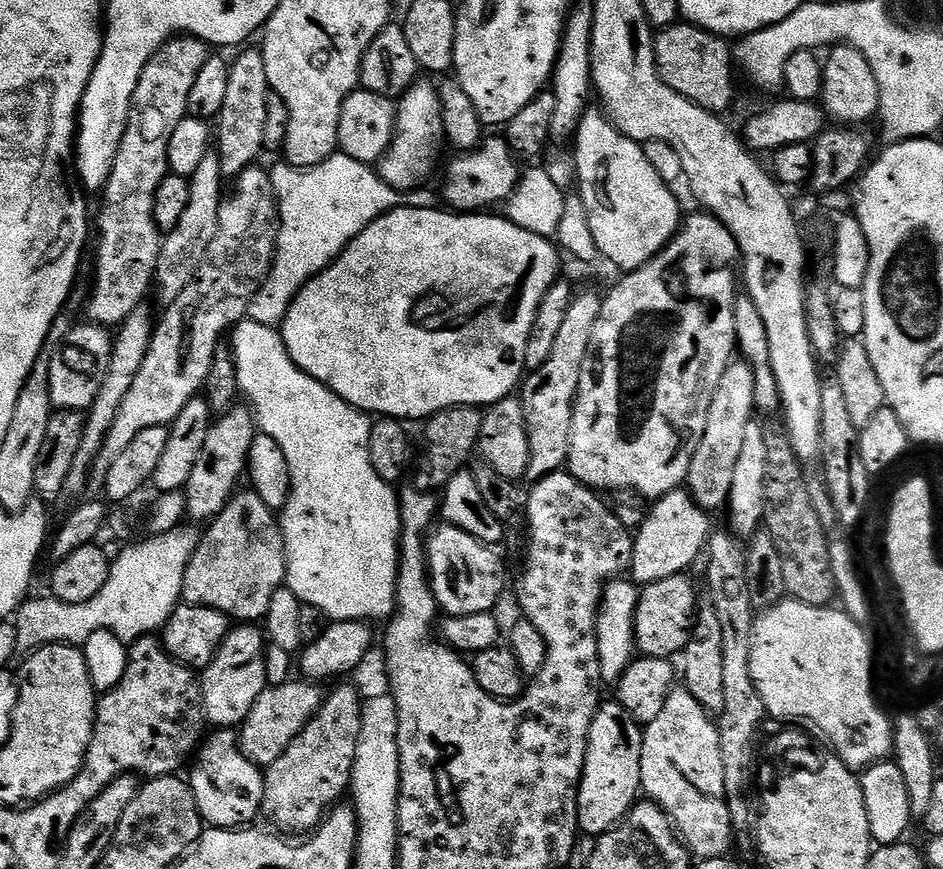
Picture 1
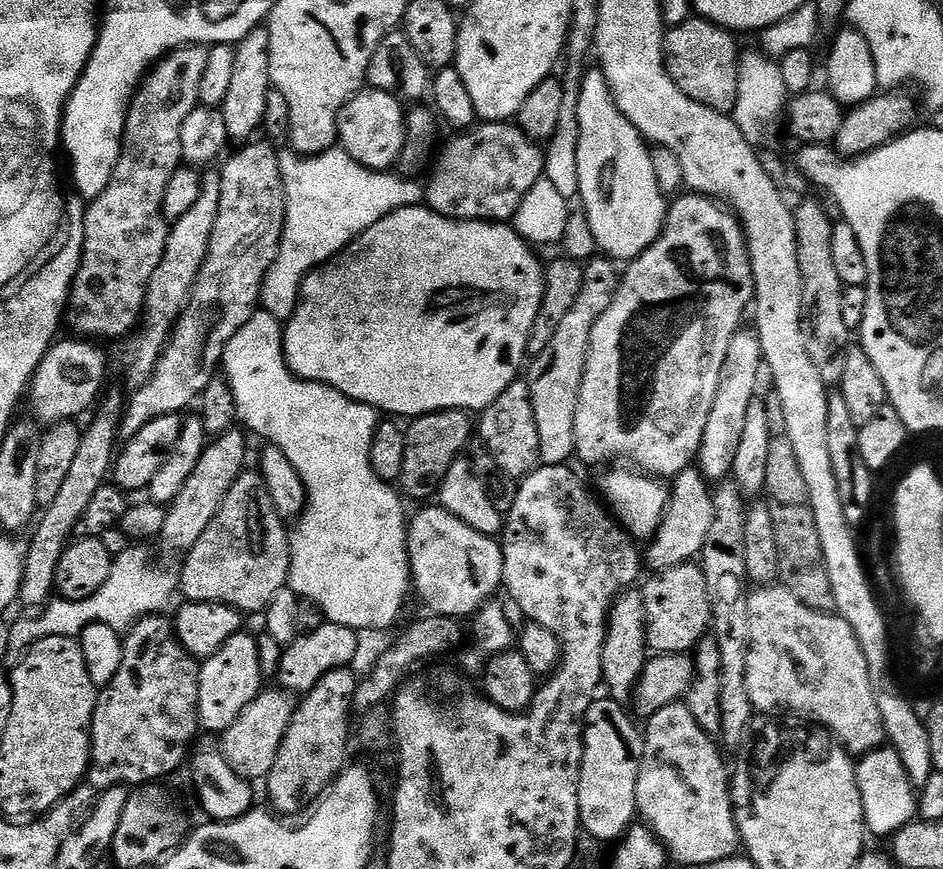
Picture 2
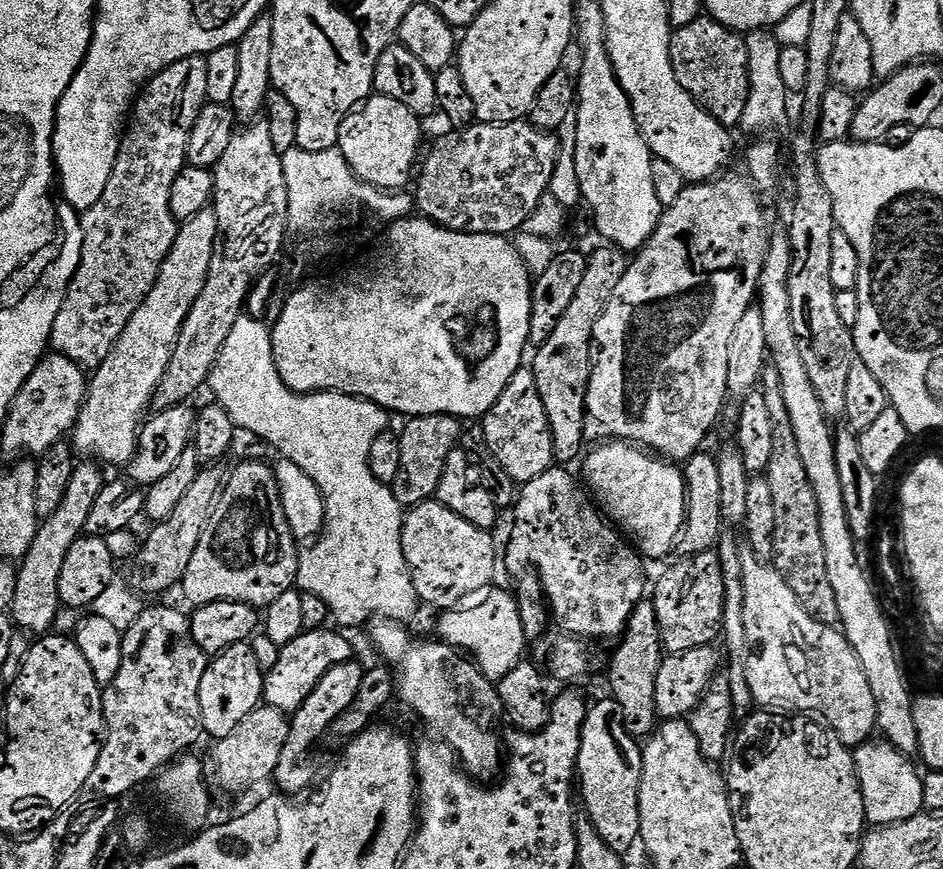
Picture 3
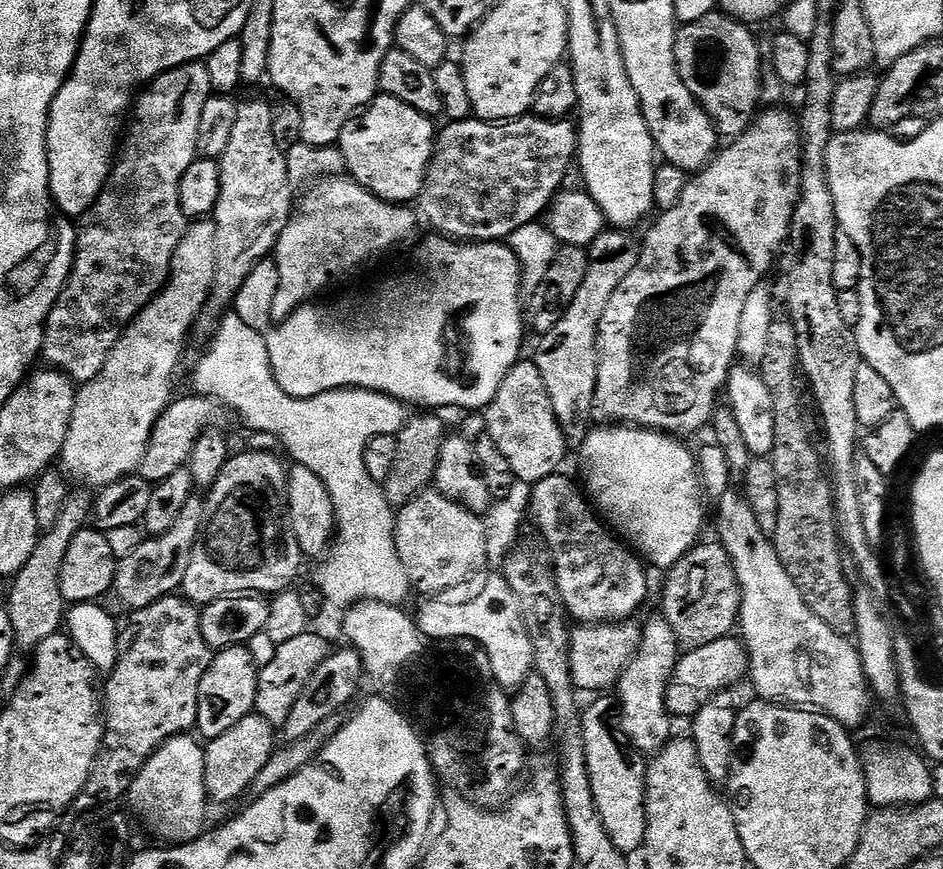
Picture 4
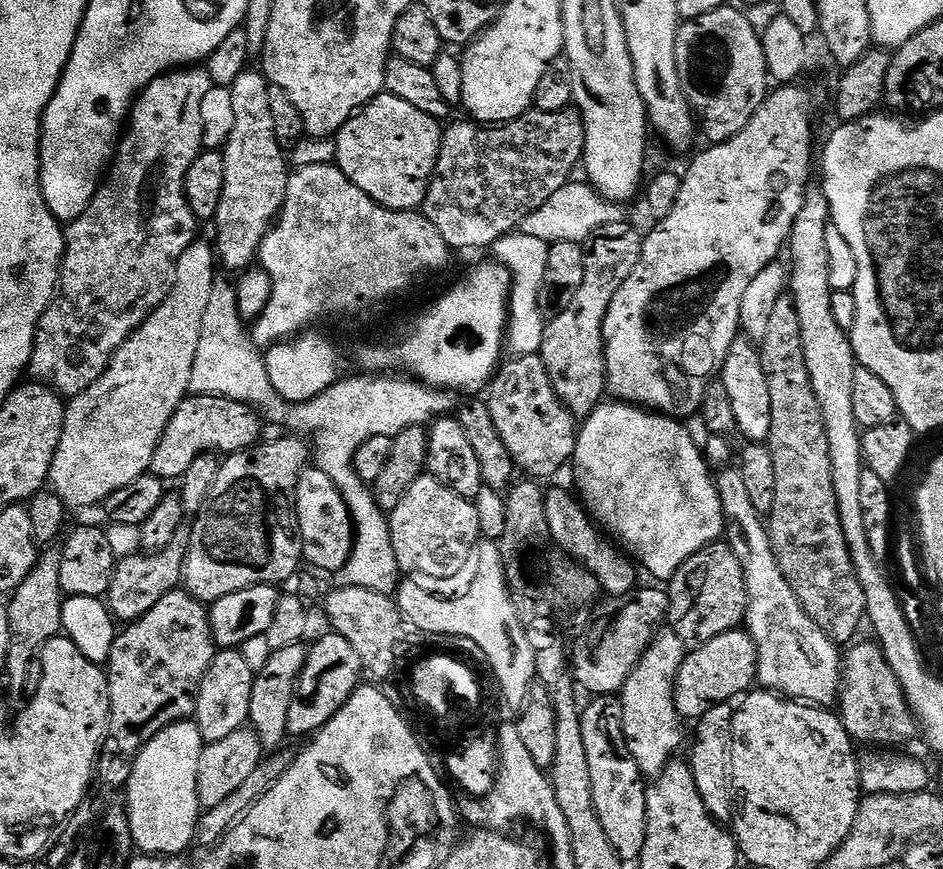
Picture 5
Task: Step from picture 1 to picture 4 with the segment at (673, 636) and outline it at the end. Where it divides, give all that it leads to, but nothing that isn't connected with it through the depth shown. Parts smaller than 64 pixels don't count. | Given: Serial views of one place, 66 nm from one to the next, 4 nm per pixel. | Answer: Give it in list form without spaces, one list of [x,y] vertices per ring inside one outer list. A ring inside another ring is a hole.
[[[705,542],[697,543],[696,547],[688,551],[673,568],[667,569],[666,576],[668,576],[668,581],[664,584],[664,608],[662,608],[662,614],[666,618],[666,622],[670,622],[670,630],[674,630],[676,639],[680,641],[681,645],[687,646],[688,648],[706,646],[706,642],[714,642],[723,636],[732,636],[740,619],[740,587],[738,586],[736,571],[732,565],[732,559],[728,557],[728,551],[718,542],[712,542],[712,544],[704,543]]]

